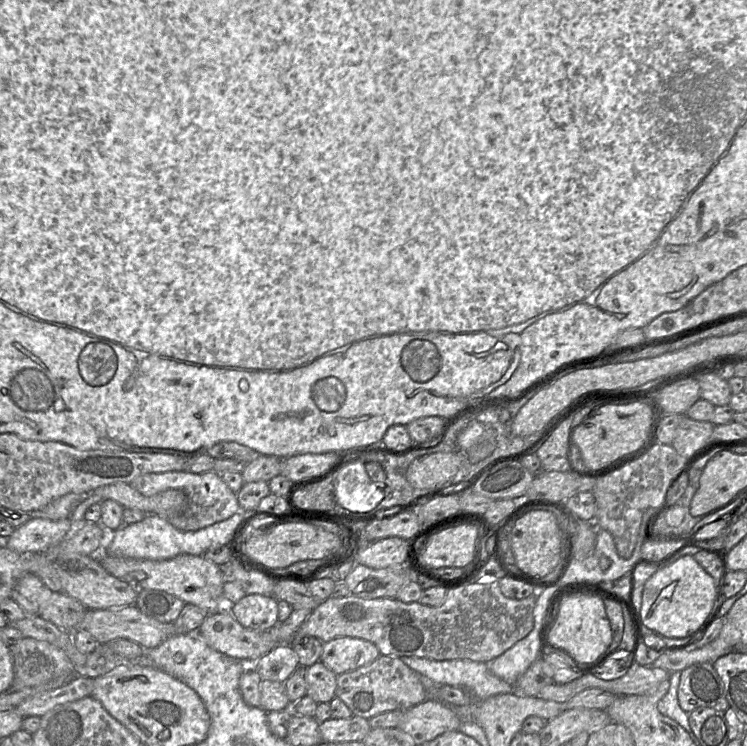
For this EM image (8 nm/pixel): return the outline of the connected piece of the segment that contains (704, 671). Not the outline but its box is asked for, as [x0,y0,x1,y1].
[677,662,729,713]

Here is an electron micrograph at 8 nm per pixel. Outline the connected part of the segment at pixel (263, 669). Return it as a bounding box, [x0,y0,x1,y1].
[253,644,299,683]

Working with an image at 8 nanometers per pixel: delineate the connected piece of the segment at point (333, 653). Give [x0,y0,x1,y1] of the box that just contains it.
[320,637,379,676]

